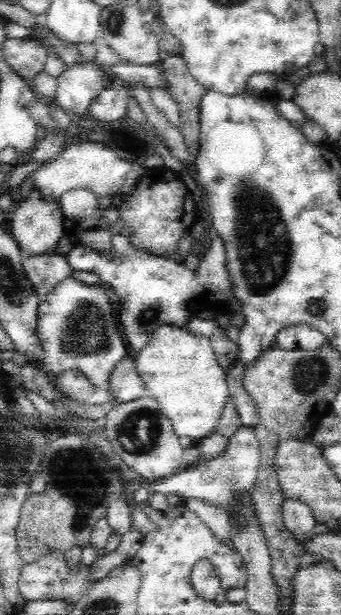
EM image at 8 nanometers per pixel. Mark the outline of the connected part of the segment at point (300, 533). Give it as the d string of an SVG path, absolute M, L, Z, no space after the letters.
M286 499L282 503L282 517L284 517L284 527L288 533L294 535L294 539L302 545L312 545L318 537L316 533L316 517L312 513L312 507L296 501L296 499Z

